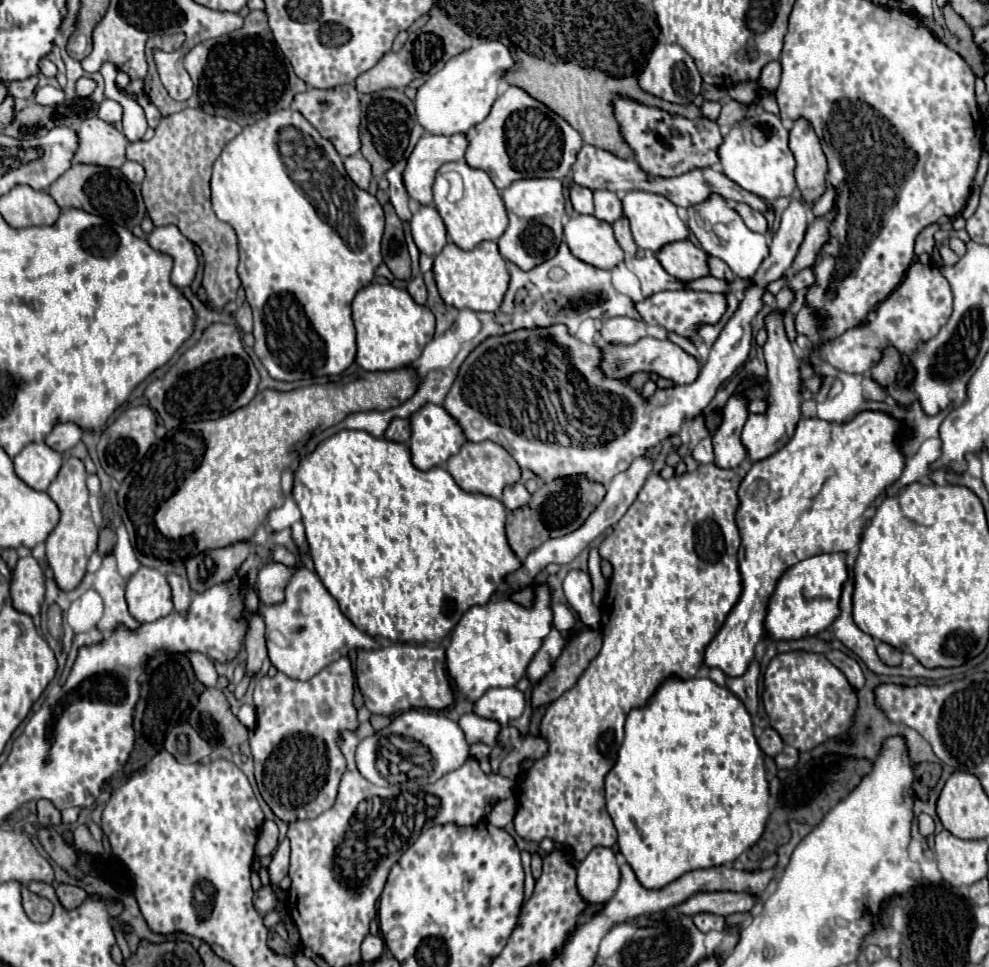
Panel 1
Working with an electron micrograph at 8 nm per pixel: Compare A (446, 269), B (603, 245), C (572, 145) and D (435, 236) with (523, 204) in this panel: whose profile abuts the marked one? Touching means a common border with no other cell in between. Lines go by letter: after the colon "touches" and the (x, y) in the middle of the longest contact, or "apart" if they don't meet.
A: touches (499, 251)
B: touches (563, 227)
C: touches (532, 177)
D: apart

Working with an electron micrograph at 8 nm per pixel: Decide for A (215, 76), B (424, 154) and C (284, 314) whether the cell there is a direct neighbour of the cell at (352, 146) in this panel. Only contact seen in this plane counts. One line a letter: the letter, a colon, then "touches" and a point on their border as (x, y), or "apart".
A: touches (295, 94)
B: apart
C: touches (318, 131)

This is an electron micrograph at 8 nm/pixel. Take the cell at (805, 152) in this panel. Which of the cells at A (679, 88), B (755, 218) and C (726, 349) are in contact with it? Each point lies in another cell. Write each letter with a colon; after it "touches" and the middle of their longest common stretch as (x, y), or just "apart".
A: apart
B: apart
C: touches (806, 199)

